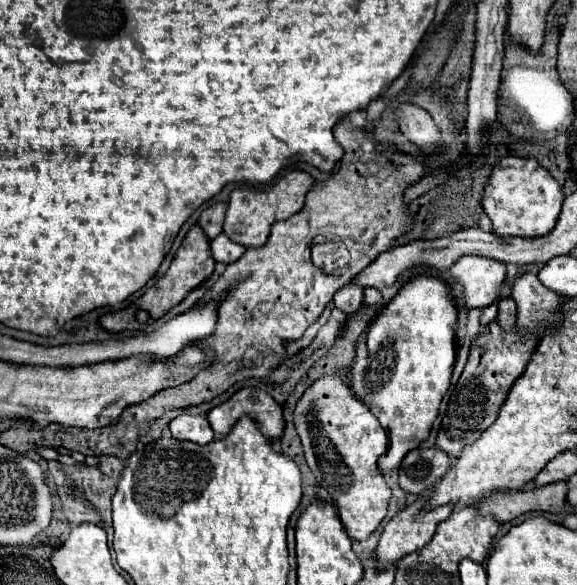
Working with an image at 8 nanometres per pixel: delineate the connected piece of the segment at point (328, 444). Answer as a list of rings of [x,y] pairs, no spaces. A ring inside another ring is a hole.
[[[329,372],[315,380],[297,402],[293,424],[301,438],[305,460],[317,482],[333,498],[347,534],[355,540],[365,540],[385,518],[391,498],[391,490],[377,470],[377,460],[387,452],[389,438],[369,406],[353,394],[343,378],[337,372]]]

